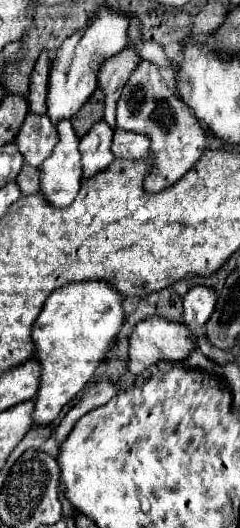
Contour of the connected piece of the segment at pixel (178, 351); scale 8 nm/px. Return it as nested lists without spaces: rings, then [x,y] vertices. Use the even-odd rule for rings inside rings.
[[[150,317],[140,321],[132,335],[128,337],[130,341],[130,361],[128,367],[132,373],[142,373],[144,369],[154,367],[158,361],[184,361],[192,349],[196,349],[196,341],[188,329],[184,329],[184,323],[180,321],[168,321],[162,317]]]

